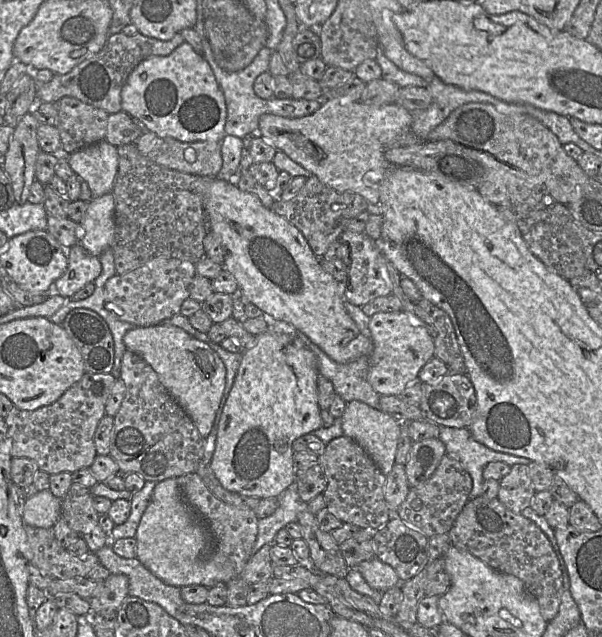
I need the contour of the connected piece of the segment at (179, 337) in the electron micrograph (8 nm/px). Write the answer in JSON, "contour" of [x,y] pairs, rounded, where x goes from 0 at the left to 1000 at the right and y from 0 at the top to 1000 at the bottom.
{"contour":[[[282,509],[221,513],[209,521],[204,537],[211,549],[231,557],[254,578],[276,612],[317,656],[334,686],[342,688],[354,670],[375,601],[375,576],[364,557],[344,538]]]}

